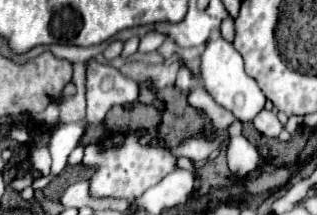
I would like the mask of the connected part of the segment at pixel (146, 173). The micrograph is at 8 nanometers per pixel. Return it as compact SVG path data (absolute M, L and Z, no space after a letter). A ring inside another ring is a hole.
M143 131L127 133L127 141L123 147L117 149L99 149L99 143L91 143L85 147L83 165L95 167L95 175L91 177L91 195L93 197L127 197L135 199L151 185L159 183L167 173L171 173L177 163L175 157L167 149L159 147L143 147L137 139Z

